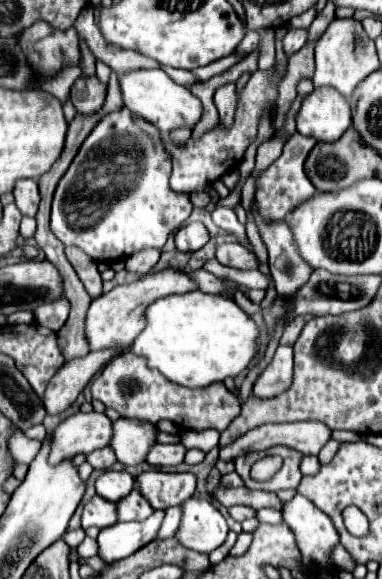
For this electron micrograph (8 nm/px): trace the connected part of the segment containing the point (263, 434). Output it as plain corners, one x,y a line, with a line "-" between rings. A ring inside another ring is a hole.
319,420
289,422
289,424
263,424
243,434
235,442
219,450
221,460
235,460
247,452
267,450
277,444
285,444
303,454
319,454
319,450
331,440
331,428

